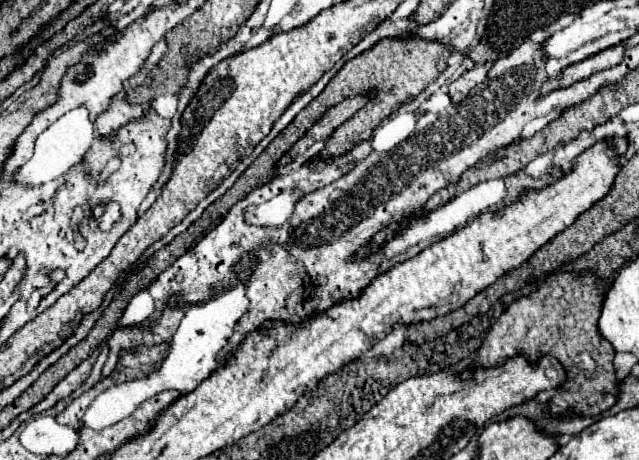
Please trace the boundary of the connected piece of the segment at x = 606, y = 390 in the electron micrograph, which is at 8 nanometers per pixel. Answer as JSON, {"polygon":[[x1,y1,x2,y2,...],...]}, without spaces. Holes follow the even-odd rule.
{"polygon":[[553,273,547,281,529,297,511,303,503,315,495,321,477,357,467,369,459,373,459,379,469,379,475,369,489,369,503,365,515,355,525,355,531,365,537,365,543,355,553,355,563,365,567,377,561,389,549,399,545,413,557,417,573,409,579,417,595,417,607,411,617,401,617,377,613,367,615,349,597,331,599,307,605,295,605,285,601,285,593,273],[591,359,591,363,587,363]]}

